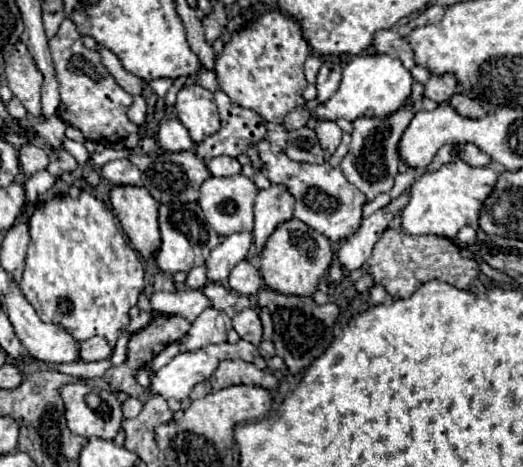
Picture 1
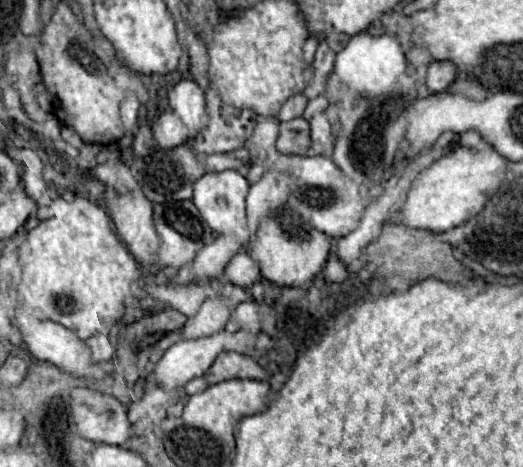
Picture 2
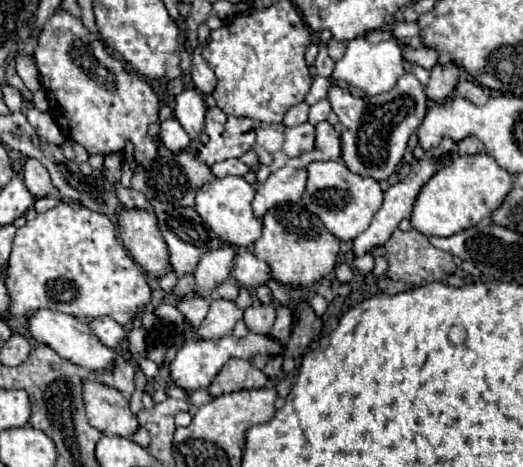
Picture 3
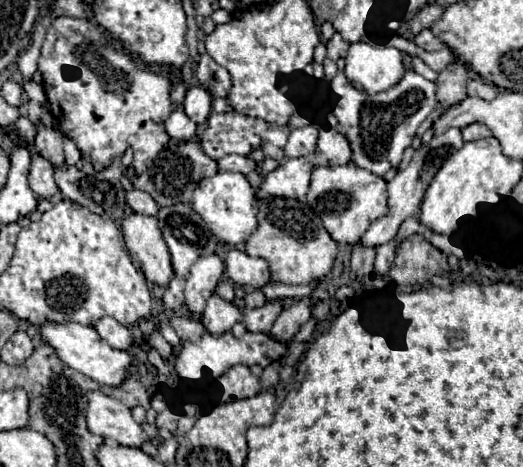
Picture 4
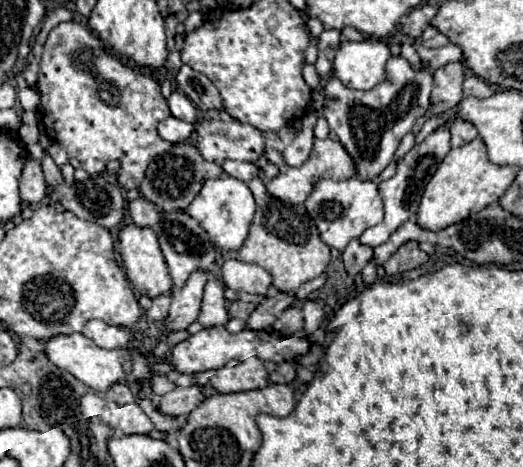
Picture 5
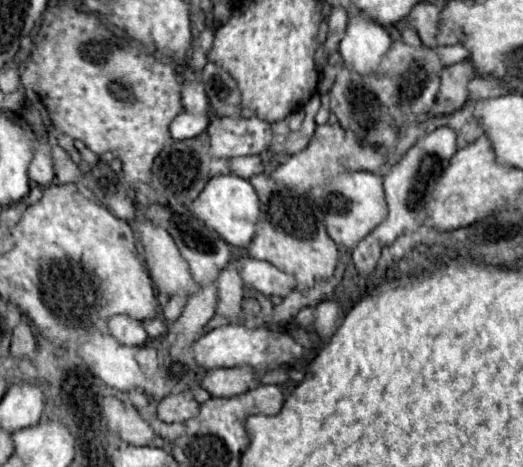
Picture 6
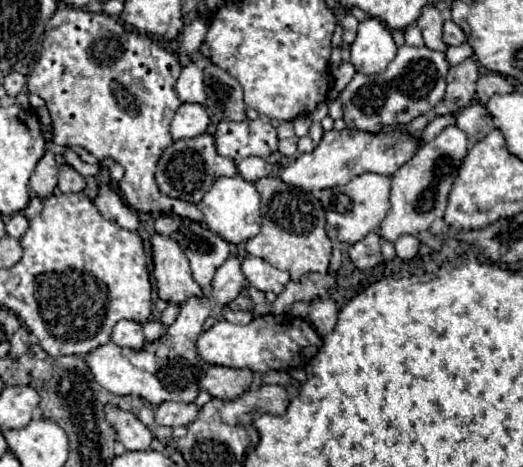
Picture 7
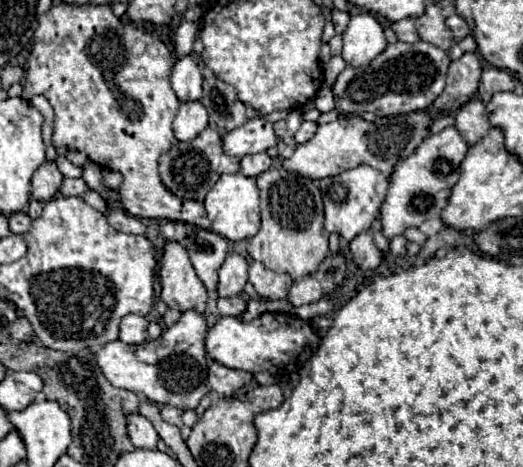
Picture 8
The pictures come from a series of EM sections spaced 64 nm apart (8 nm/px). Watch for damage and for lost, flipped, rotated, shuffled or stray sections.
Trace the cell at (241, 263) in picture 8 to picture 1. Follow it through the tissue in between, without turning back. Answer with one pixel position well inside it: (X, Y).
(209, 327)

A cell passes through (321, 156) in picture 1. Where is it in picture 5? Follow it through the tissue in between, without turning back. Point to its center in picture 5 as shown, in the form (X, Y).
(296, 155)

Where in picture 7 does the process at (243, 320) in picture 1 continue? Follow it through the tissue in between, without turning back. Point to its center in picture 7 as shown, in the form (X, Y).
(311, 287)

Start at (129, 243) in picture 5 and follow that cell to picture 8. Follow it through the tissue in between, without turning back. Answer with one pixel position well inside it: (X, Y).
(181, 289)

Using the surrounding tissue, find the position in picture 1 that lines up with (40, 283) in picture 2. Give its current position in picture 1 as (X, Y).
(41, 283)

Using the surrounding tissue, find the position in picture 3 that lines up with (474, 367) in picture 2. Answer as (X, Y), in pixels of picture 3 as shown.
(474, 376)

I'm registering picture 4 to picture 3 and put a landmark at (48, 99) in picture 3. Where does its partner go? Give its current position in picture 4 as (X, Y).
(49, 103)

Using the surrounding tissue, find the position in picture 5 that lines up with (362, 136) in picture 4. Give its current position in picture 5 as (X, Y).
(354, 146)

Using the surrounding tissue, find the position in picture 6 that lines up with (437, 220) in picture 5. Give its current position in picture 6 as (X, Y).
(443, 223)

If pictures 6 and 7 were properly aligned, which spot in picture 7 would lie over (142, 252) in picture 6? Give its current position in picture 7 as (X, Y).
(143, 258)

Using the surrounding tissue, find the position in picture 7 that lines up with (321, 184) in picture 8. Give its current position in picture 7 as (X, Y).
(326, 193)

